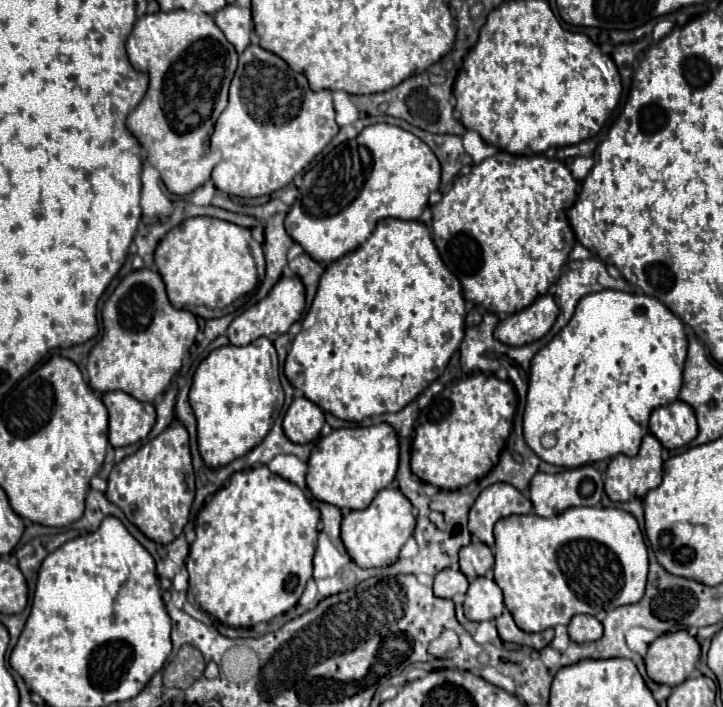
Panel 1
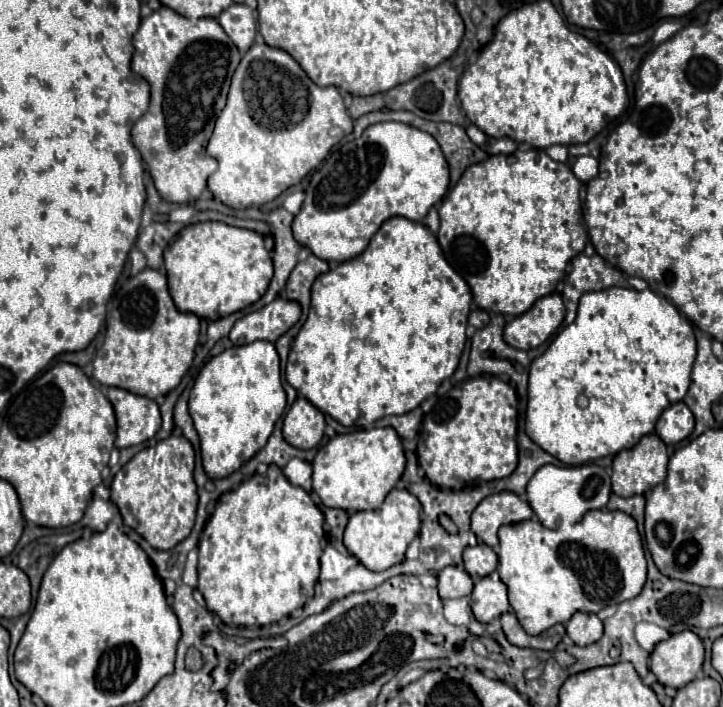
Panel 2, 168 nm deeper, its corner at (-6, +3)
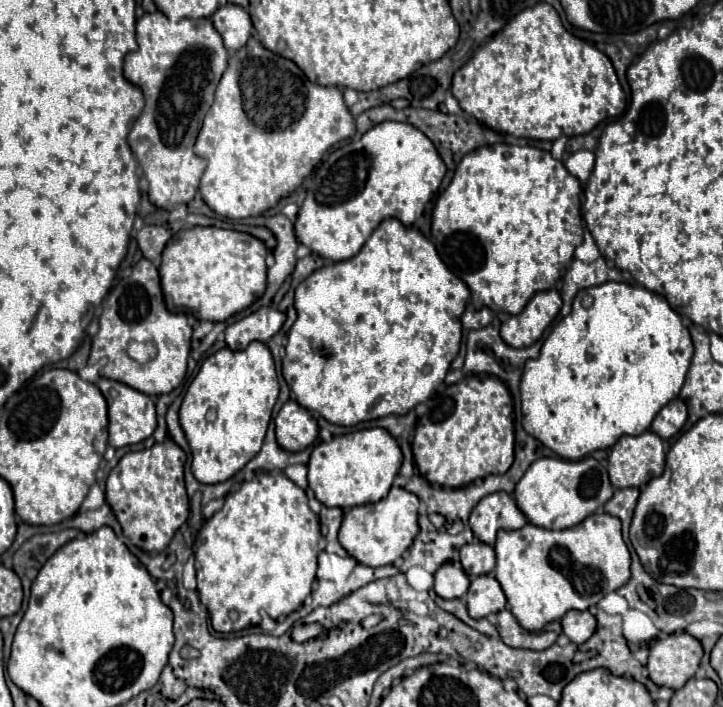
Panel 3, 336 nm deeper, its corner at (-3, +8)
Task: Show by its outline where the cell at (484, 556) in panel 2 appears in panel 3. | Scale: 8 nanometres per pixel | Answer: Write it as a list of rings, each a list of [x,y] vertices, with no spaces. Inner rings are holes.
[[[475,541],[461,547],[461,565],[469,577],[485,575],[495,567],[495,551],[491,545]]]

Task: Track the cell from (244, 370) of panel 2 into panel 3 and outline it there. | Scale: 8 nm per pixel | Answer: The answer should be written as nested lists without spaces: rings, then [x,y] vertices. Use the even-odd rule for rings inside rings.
[[[251,341],[243,351],[219,349],[203,361],[179,409],[181,427],[193,453],[191,471],[197,481],[227,481],[259,453],[277,395],[279,383],[273,355],[261,341]]]

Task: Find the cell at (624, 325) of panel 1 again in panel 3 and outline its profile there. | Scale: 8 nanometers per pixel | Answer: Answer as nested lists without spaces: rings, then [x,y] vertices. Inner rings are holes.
[[[615,281],[589,287],[585,293],[593,297],[593,305],[585,309],[579,293],[573,299],[571,313],[553,327],[539,357],[525,363],[521,377],[523,429],[559,457],[571,461],[597,449],[609,449],[623,435],[647,431],[659,409],[679,395],[693,357],[691,335],[663,295],[655,295],[641,285]]]

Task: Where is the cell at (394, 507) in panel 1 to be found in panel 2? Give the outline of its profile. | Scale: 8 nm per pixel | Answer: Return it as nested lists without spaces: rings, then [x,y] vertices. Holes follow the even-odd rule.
[[[394,488],[378,510],[356,512],[350,516],[344,530],[344,546],[360,560],[360,564],[364,564],[372,572],[382,572],[394,564],[400,564],[404,560],[406,548],[418,536],[420,510],[422,506],[414,494]]]

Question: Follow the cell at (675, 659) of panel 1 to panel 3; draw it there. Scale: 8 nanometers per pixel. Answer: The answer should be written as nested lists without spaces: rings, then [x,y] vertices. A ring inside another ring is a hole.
[[[687,631],[671,633],[665,639],[657,639],[649,651],[649,677],[657,685],[671,689],[683,687],[697,671],[703,657],[701,643]]]

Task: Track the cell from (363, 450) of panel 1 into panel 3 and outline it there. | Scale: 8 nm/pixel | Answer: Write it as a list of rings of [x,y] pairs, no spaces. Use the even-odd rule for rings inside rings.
[[[381,427],[359,429],[315,445],[315,449],[311,451],[311,459],[307,463],[307,479],[315,497],[323,505],[345,509],[383,499],[391,489],[391,483],[401,467],[401,461],[401,449],[389,431],[383,431]]]

